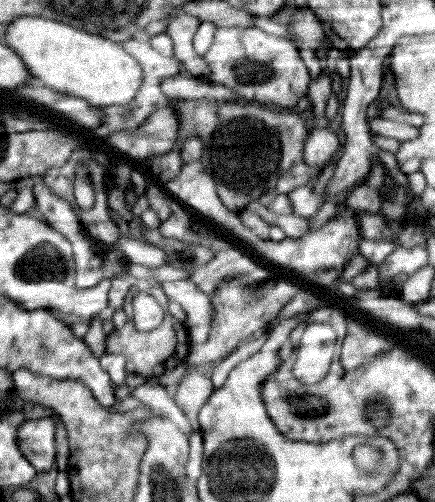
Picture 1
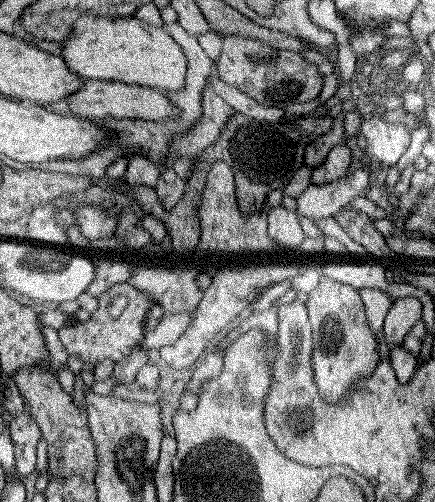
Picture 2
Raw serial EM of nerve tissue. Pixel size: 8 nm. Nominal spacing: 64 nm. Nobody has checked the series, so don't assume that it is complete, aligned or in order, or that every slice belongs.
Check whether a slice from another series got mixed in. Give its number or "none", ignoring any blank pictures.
none

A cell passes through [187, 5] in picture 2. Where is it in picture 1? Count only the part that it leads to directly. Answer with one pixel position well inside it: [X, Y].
[184, 28]

